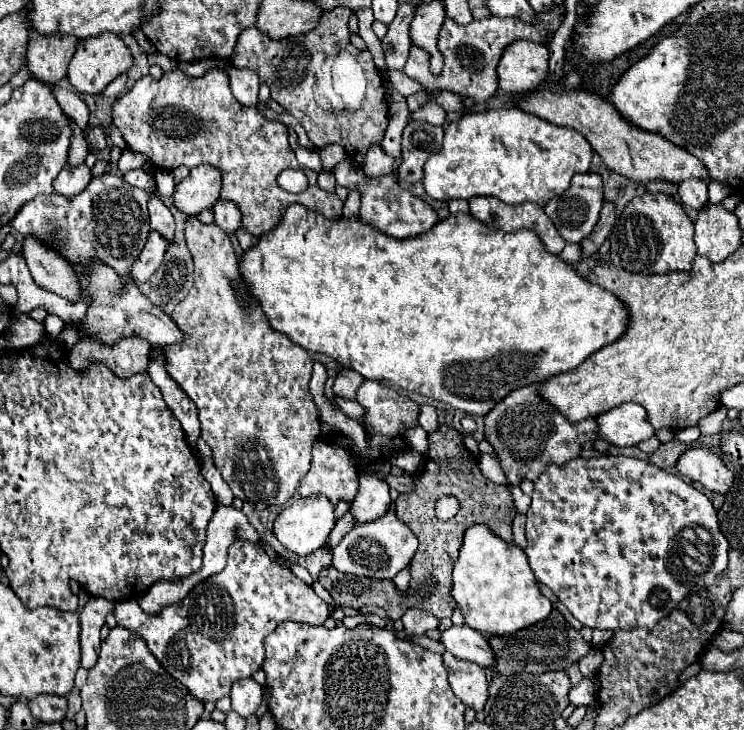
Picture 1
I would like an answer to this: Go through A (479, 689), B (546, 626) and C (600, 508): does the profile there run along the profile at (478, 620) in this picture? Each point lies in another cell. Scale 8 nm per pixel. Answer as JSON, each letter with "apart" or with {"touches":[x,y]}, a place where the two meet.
{"A":"apart","B":{"touches":[521,628]},"C":{"touches":[530,566]}}

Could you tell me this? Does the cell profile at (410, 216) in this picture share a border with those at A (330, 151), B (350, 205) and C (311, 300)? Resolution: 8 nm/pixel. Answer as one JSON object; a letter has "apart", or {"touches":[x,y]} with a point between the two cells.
{"A":{"touches":[338,164]},"B":{"touches":[360,199]},"C":{"touches":[391,236]}}

